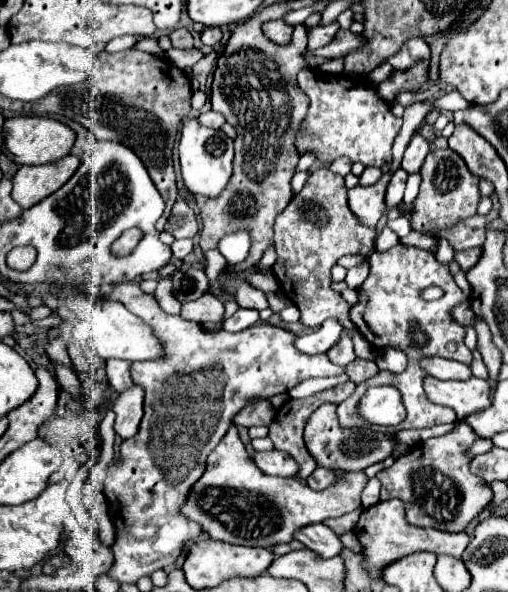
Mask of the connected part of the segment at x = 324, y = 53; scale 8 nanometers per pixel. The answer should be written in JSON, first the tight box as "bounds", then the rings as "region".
{"bounds":[303,29,361,59],"region":[[[339,29],[333,37],[333,41],[325,47],[319,47],[315,51],[303,51],[303,55],[315,55],[315,57],[325,57],[325,59],[335,59],[335,57],[345,57],[351,49],[361,45],[361,37],[353,35],[349,29]]]}

